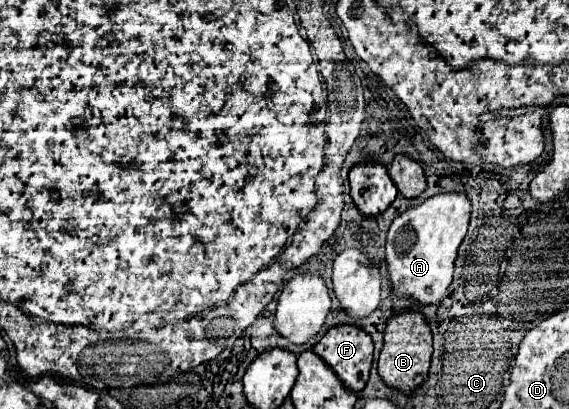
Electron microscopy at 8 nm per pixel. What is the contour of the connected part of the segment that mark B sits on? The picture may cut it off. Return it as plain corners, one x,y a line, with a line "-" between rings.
401,313
389,319
385,327
385,343
379,355
379,375
387,387
411,393
429,373
431,363
431,329
421,313

